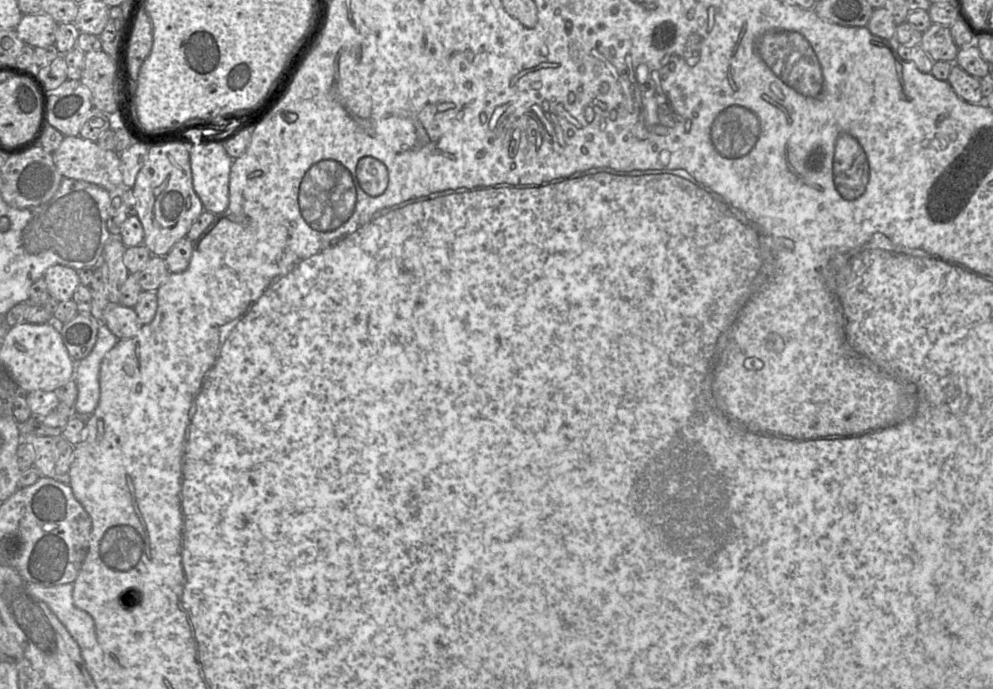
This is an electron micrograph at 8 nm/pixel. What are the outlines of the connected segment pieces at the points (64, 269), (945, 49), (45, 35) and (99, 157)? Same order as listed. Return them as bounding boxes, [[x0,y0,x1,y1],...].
[[43,265,80,302],[921,22,959,62],[15,13,58,47],[52,136,122,191]]

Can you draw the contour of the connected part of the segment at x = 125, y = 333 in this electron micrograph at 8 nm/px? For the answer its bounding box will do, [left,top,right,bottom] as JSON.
[101,304,144,340]

